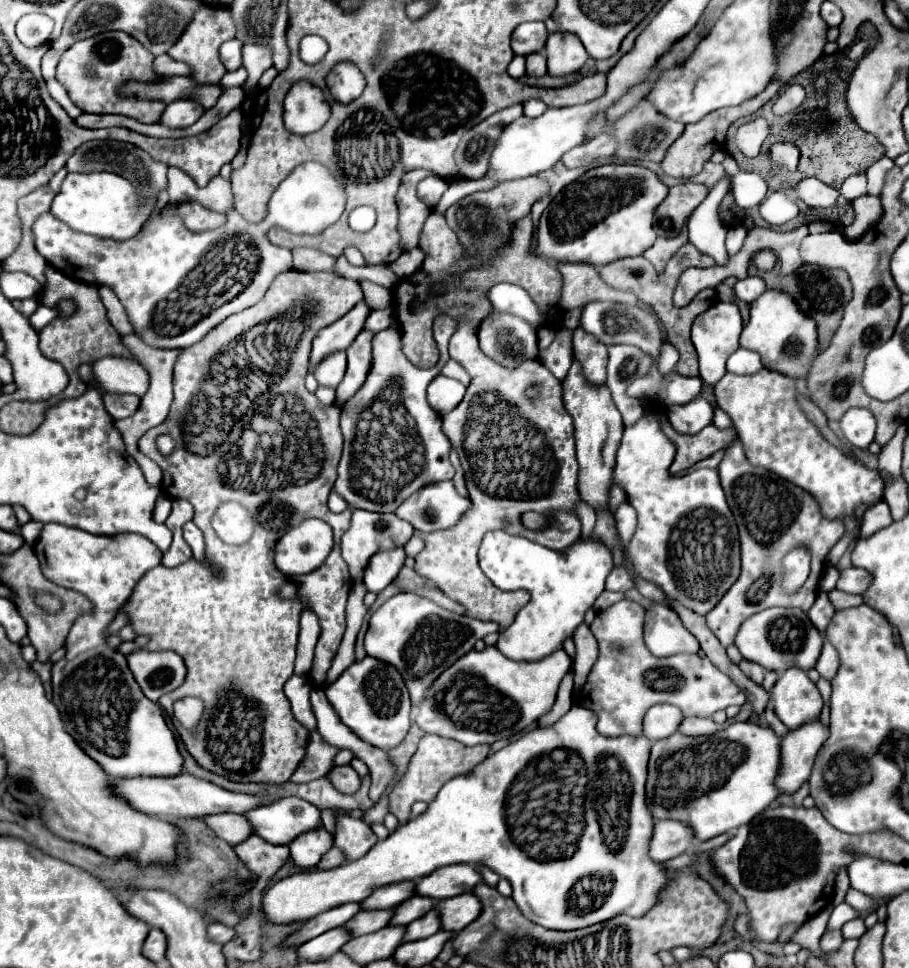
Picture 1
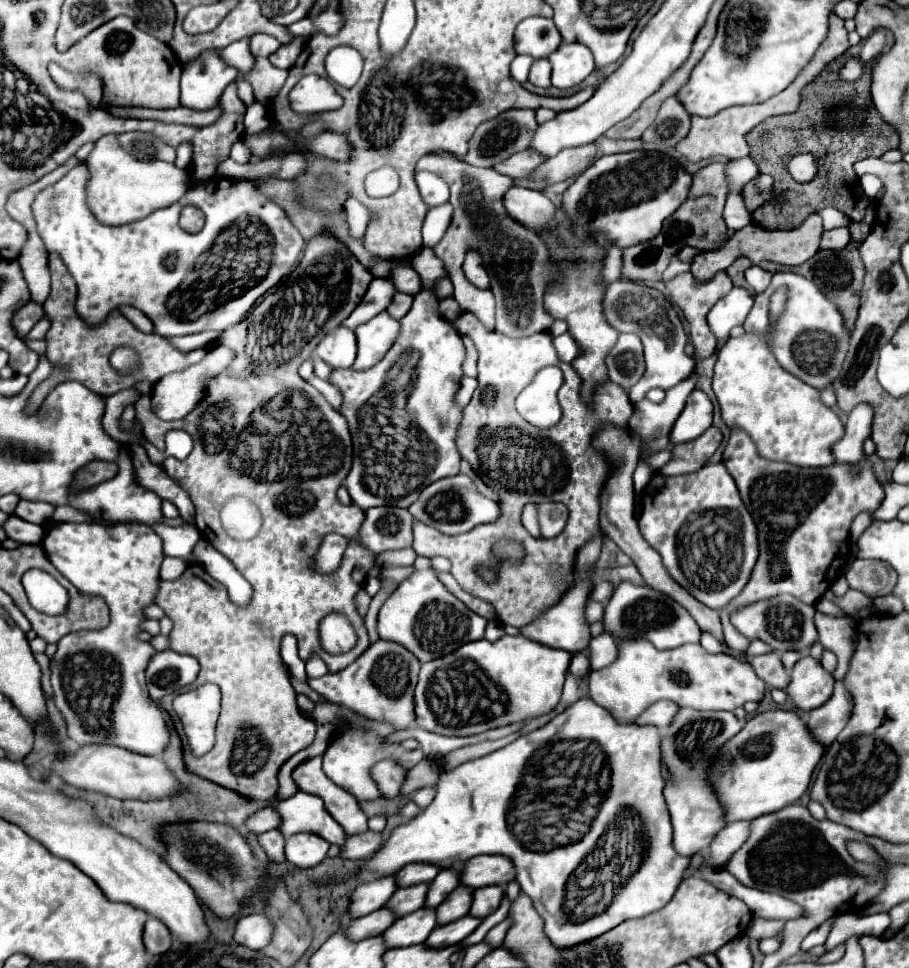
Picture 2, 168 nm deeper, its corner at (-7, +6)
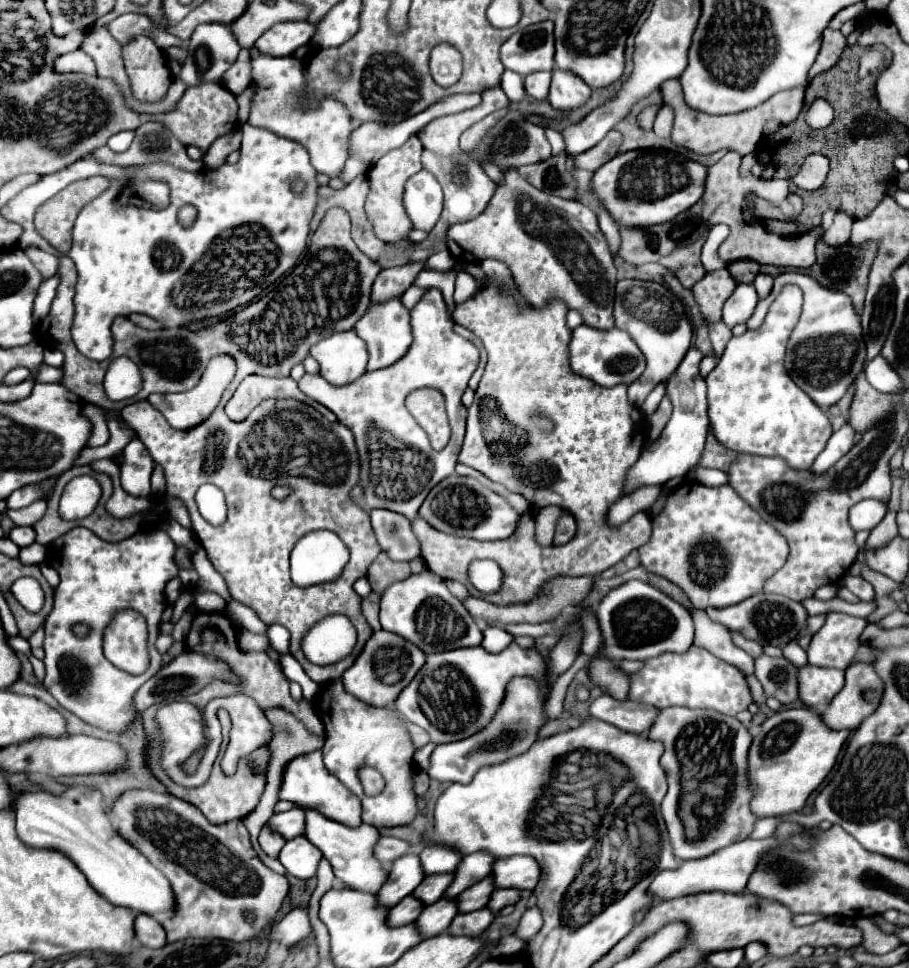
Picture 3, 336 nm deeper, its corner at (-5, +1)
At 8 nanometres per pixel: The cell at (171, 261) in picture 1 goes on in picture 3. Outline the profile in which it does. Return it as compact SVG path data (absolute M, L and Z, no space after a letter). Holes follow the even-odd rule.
M250 123L242 125L240 161L236 165L222 165L214 171L186 173L168 163L152 163L136 167L134 173L128 167L102 165L92 157L84 157L62 171L44 175L40 183L26 187L2 209L2 215L8 221L14 221L24 229L18 247L26 249L28 245L36 245L52 253L52 245L34 229L34 211L44 203L44 199L54 197L62 187L94 175L110 179L110 187L98 199L86 203L78 213L72 249L68 253L78 269L72 339L76 333L74 343L88 359L104 361L112 355L110 325L114 317L144 313L162 321L164 329L190 327L204 319L220 317L256 299L268 285L292 269L306 249L308 223L316 207L318 189L316 171L310 165L308 151L292 139L280 137L262 127L252 127ZM134 177L164 179L170 189L174 189L170 207L162 211L118 207L114 203L116 197ZM296 179L306 183L302 193L292 191ZM184 203L190 203L200 211L200 219L188 229L182 229L176 221L176 213ZM180 295L202 295L202 301L184 301Z

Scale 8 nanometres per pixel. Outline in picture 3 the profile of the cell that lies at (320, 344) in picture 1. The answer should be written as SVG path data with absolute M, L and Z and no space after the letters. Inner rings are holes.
M412 263L412 265L390 267L390 269L380 271L380 275L376 277L374 287L372 287L370 303L382 303L384 299L402 295L412 285L412 281L420 269L424 269L424 263Z

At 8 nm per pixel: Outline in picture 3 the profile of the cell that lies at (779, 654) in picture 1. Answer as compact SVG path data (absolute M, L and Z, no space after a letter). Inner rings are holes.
M758 593L742 603L736 603L736 605L724 607L724 609L708 609L708 617L716 623L722 623L730 631L740 631L746 639L758 641L760 645L784 647L786 643L794 641L800 635L800 631L806 627L808 613L798 601L792 601L784 595Z

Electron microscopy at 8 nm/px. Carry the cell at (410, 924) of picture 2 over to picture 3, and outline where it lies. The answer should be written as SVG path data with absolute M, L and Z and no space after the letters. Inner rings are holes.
M440 899L424 907L424 911L420 913L420 919L416 921L416 929L420 931L420 935L424 935L424 939L436 937L448 929L454 915L456 915L456 901Z

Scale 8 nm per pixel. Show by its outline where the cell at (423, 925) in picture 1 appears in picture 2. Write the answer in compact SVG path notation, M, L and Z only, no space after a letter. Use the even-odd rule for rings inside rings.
M458 886L448 894L448 898L438 906L438 924L454 922L470 912L472 906L472 888L470 886Z

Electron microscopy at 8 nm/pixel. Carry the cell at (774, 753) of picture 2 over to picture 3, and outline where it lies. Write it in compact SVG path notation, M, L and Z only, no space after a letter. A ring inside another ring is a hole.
M782 709L776 711L772 717L768 717L760 725L760 733L754 735L752 745L748 749L748 783L752 793L752 813L756 817L780 817L794 811L800 811L808 799L808 795L824 781L824 777L830 773L830 769L836 763L836 757L840 753L840 747L844 745L850 731L832 731L828 729L820 715L816 715L812 709Z

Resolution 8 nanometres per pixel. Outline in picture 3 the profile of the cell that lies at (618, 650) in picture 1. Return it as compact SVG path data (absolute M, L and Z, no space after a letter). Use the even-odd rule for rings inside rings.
M690 647L686 653L664 653L644 661L642 669L630 675L628 699L654 705L658 709L678 705L688 709L714 709L724 715L736 715L754 703L744 673L728 663L718 661L700 647Z

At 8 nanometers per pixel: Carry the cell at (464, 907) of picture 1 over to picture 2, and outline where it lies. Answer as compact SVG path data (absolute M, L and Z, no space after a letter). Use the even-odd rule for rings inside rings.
M484 886L474 890L474 902L470 914L476 918L486 918L500 906L504 892L506 892L504 886Z

